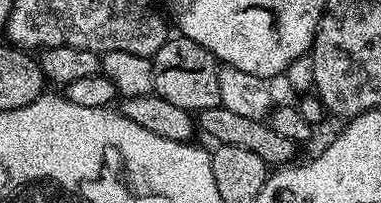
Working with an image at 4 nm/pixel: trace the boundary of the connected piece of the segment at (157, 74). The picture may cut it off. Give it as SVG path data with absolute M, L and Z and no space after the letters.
M181 34L168 38L161 49L151 59L153 65L154 94L165 97L172 105L181 105L181 109L198 113L213 109L221 104L221 81L219 80L220 62L210 55L197 41L187 39Z

